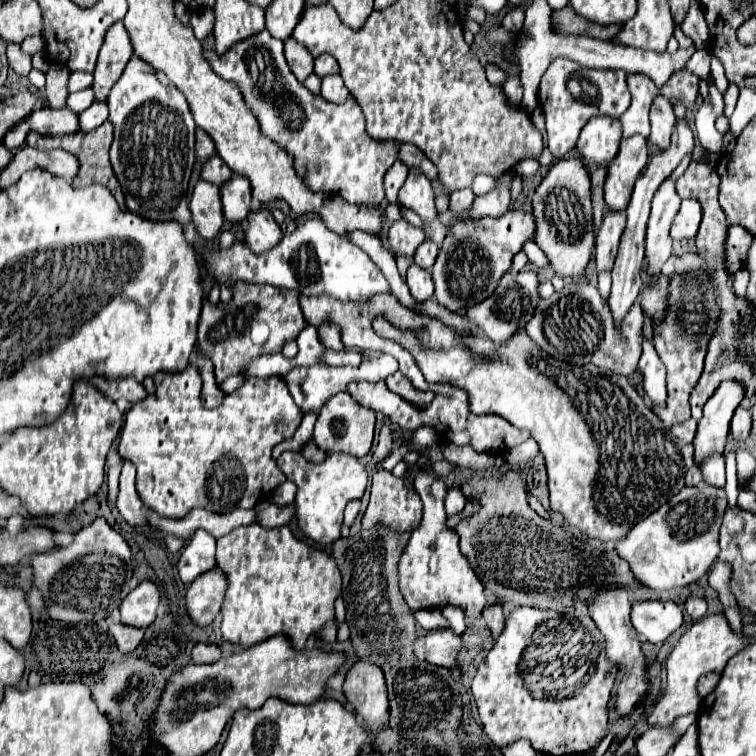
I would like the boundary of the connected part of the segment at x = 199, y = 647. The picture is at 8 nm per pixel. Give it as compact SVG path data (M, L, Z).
M196 644L190 652L190 660L194 664L208 664L208 662L216 662L222 656L220 646L216 644Z

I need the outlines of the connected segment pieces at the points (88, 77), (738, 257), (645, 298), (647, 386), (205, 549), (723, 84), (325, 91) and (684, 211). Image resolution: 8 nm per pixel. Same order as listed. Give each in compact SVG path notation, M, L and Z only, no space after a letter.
M72 72L70 74L70 92L80 92L92 86L92 74L84 74L84 72Z
M730 226L726 236L726 270L730 274L730 285L734 283L734 274L744 266L748 248L752 244L752 236L744 232L742 226Z
M660 276L660 280L654 286L646 286L642 288L642 308L648 312L648 316L652 318L652 324L656 326L658 322L664 320L664 308L666 308L666 292L668 292L668 276Z
M642 336L642 358L638 362L638 370L642 374L642 386L653 403L663 404L667 398L666 366L658 358L652 342Z
M198 530L188 544L180 552L178 560L178 574L180 580L188 586L198 576L214 568L214 552L216 552L216 540L206 530Z
M710 54L710 56L712 56L712 78L714 78L714 84L716 84L716 88L720 90L720 94L724 94L730 82L726 80L724 70L722 70L722 64L718 62L718 58L716 58L714 54Z
M334 74L334 76L326 76L322 78L322 92L320 92L322 98L326 98L328 102L346 102L350 98L350 92L346 90L340 74Z
M682 200L682 206L672 222L670 236L672 240L694 238L698 234L698 226L702 220L702 207L698 200Z

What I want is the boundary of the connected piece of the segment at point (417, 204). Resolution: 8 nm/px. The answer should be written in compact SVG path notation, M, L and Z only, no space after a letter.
M410 168L408 180L404 182L398 202L404 208L414 210L422 220L432 222L436 220L436 208L434 208L434 190L430 180L422 174L422 170Z

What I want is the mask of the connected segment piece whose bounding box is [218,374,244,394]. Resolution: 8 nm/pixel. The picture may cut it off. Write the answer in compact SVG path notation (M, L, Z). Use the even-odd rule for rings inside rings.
M236 374L236 376L230 376L230 378L226 378L222 384L218 384L218 388L224 392L224 394L230 394L230 392L234 392L240 384L244 382L244 376L240 376L240 374Z

